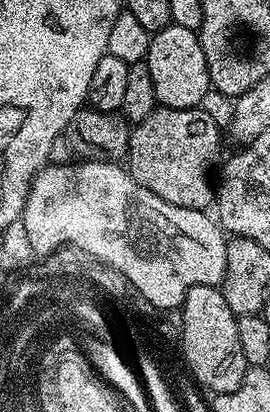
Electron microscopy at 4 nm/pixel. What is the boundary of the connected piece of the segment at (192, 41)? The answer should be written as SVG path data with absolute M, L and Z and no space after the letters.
M167 24L160 32L152 36L146 61L150 78L154 78L154 94L165 108L195 108L210 91L206 54L202 54L200 37L186 30L186 26Z

